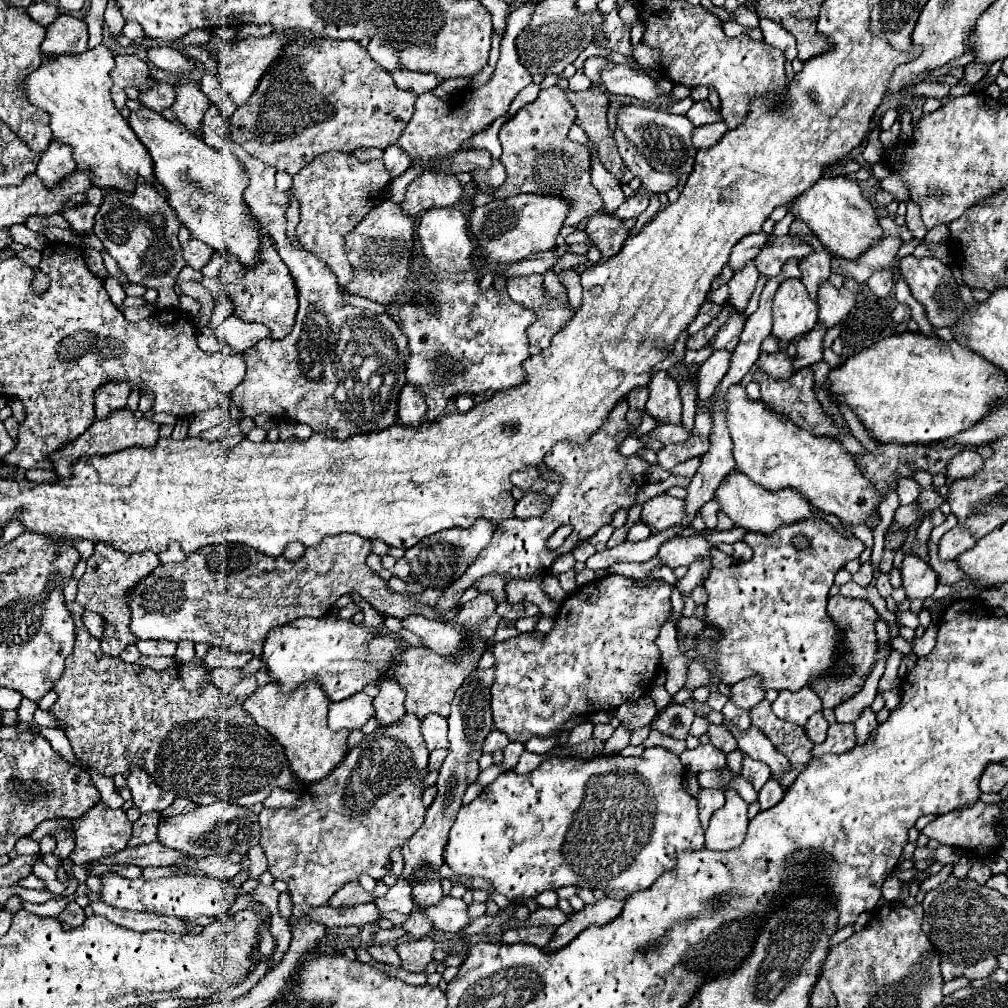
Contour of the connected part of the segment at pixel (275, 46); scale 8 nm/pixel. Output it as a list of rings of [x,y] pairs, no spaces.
[[[271,34],[271,36],[265,36],[265,38],[245,38],[243,42],[235,42],[229,52],[217,54],[219,82],[223,84],[223,88],[229,92],[231,100],[237,106],[241,106],[241,104],[245,104],[245,100],[249,100],[249,96],[253,94],[253,90],[259,84],[259,78],[269,68],[269,64],[279,56],[285,42],[287,42],[287,38],[285,36],[279,38],[279,34]]]

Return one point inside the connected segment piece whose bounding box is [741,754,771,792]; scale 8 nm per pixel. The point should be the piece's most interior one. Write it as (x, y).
(757, 773)

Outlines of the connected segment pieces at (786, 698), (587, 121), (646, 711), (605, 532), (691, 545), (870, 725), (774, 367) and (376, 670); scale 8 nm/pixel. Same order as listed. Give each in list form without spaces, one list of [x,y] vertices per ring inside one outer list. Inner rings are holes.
[[[801,688],[801,692],[781,690],[771,706],[777,718],[803,726],[811,714],[821,710],[821,698],[813,692],[813,688]]]
[[[591,86],[583,92],[567,92],[569,102],[577,110],[577,124],[587,132],[589,140],[597,148],[597,158],[621,184],[629,184],[633,180],[633,172],[625,166],[617,152],[617,144],[613,132],[607,124],[607,106],[609,94],[599,86]]]
[[[639,698],[637,704],[623,704],[615,710],[615,716],[629,728],[629,730],[635,730],[639,726],[645,726],[649,724],[655,716],[659,714],[659,710],[655,708],[655,702],[653,700],[645,700]]]
[[[609,524],[609,526],[601,528],[595,536],[591,536],[591,538],[589,538],[589,542],[597,544],[597,548],[605,548],[605,544],[607,544],[607,540],[611,538],[611,534],[613,534],[613,532],[615,532],[615,526],[613,526],[613,524]]]
[[[675,536],[673,540],[661,544],[655,558],[659,558],[669,568],[689,566],[699,558],[709,558],[709,548],[711,544],[703,536],[689,536],[689,538]]]
[[[863,708],[859,718],[853,722],[853,726],[855,726],[855,734],[857,734],[857,744],[863,744],[863,740],[869,738],[869,734],[877,728],[875,712],[871,708]]]
[[[783,350],[775,352],[775,354],[761,354],[757,364],[749,370],[751,374],[744,376],[740,384],[746,387],[751,382],[751,376],[755,372],[755,368],[765,368],[765,372],[769,372],[769,376],[773,376],[775,380],[789,380],[789,376],[795,374],[795,368],[793,368],[793,358],[787,356],[787,352]]]
[[[333,616],[299,618],[269,632],[263,644],[263,666],[281,684],[283,692],[293,692],[305,680],[317,680],[329,700],[339,702],[361,692],[367,684],[387,678],[397,650],[399,638],[391,632],[383,634],[383,628],[373,630]]]

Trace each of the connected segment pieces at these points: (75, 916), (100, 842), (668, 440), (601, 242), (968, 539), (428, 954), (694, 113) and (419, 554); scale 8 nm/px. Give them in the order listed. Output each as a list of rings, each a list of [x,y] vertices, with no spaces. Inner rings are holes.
[[[69,902],[65,906],[65,910],[59,914],[59,920],[61,922],[67,922],[71,928],[77,928],[85,922],[85,914],[83,914],[83,908],[77,904],[77,902]]]
[[[101,804],[93,806],[81,820],[75,820],[75,832],[77,832],[77,844],[75,850],[71,852],[71,860],[75,864],[85,864],[87,860],[101,860],[105,856],[113,856],[117,852],[121,852],[127,846],[127,840],[131,836],[131,822],[127,820],[125,812],[119,810],[111,810],[105,808]]]
[[[659,424],[651,436],[641,436],[643,442],[649,440],[659,440],[663,444],[673,444],[673,442],[685,442],[693,432],[687,430],[683,424]]]
[[[597,212],[595,216],[591,216],[587,220],[585,234],[601,250],[603,260],[607,260],[607,258],[615,256],[621,250],[621,246],[625,242],[627,228],[617,216],[611,216],[611,214],[605,214],[605,212]]]
[[[957,524],[955,528],[951,528],[949,532],[943,534],[943,538],[939,542],[939,558],[955,560],[965,550],[971,550],[975,544],[977,544],[977,538],[967,528]]]
[[[431,938],[401,942],[397,946],[397,952],[401,956],[401,968],[409,972],[425,972],[427,964],[433,960],[433,950],[435,942]]]
[[[705,100],[705,102],[695,102],[693,108],[687,112],[687,118],[693,122],[693,126],[705,126],[705,124],[721,120],[721,114],[713,112],[709,102]]]
[[[477,518],[473,526],[469,528],[449,528],[445,532],[437,532],[433,536],[427,536],[421,540],[421,544],[415,544],[415,548],[409,548],[405,556],[411,562],[411,570],[415,572],[417,582],[425,584],[427,588],[447,588],[451,586],[467,568],[473,564],[473,560],[479,556],[483,548],[489,546],[493,532],[497,524],[485,518]]]

